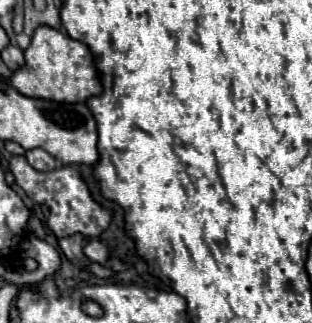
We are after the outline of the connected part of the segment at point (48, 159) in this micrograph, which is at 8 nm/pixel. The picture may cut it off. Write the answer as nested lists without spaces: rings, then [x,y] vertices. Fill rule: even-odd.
[[[44,149],[26,151],[26,159],[36,171],[52,171],[52,169],[56,169],[56,159],[50,153],[46,153]]]

